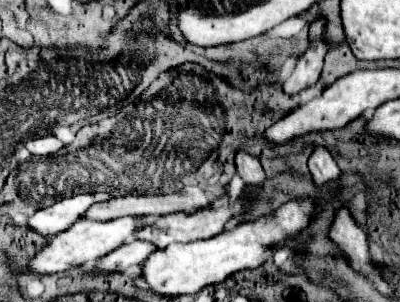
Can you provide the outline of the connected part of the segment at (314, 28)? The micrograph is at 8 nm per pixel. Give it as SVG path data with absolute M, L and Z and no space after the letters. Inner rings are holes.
M316 20L310 26L310 48L308 48L308 52L298 60L292 76L282 84L284 94L294 96L294 94L298 94L298 92L302 92L302 90L306 90L318 82L320 72L322 72L322 62L324 62L324 56L328 52L328 44L322 38L322 34L324 34L324 22Z

